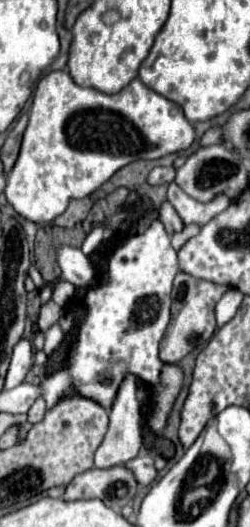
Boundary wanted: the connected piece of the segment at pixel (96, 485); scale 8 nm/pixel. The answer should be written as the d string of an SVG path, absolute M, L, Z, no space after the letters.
M113 466L105 470L87 470L77 474L67 486L65 500L89 500L99 498L109 508L117 510L129 504L137 494L137 480L125 466Z

